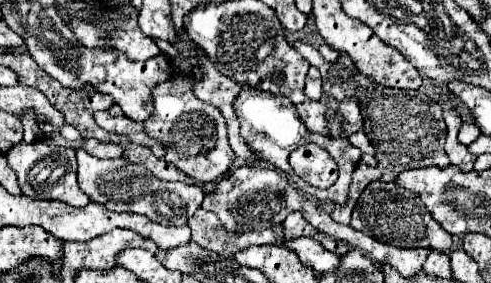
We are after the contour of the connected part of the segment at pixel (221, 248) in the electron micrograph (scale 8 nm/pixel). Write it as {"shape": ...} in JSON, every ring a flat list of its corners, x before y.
{"shape":[[197,209,195,215,189,217,187,225,191,227,191,237,195,243,199,243,201,247,207,247,223,257,233,257,233,253,237,253,239,249,245,249,249,245,277,243,277,237,271,229,233,235,223,229,223,225,215,213,205,211,205,209]]}

